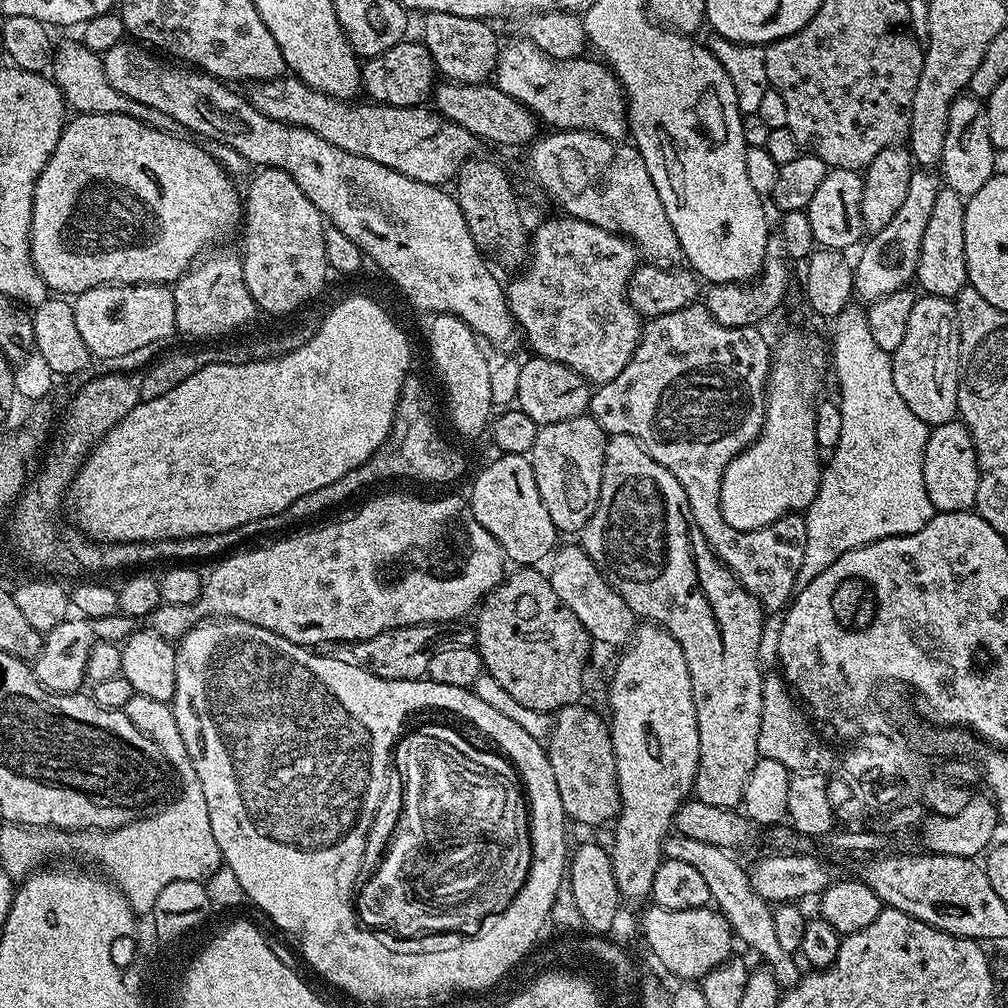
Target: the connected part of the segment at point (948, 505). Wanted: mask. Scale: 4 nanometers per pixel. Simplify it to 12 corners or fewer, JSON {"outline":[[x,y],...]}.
{"outline":[[963,420],[935,425],[922,462],[936,512],[975,509],[976,447]]}

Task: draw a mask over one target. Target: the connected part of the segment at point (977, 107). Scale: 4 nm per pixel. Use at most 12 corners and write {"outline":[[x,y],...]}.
{"outline":[[985,101],[950,106],[943,183],[978,194],[997,171]]}

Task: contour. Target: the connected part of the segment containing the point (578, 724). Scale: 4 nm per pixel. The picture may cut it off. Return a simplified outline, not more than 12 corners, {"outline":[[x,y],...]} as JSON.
{"outline":[[583,704],[555,713],[546,747],[571,821],[619,815],[609,725]]}

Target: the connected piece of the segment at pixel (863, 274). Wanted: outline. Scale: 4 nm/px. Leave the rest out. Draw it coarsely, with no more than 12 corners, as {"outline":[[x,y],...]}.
{"outline":[[913,171],[906,199],[854,260],[855,295],[913,283],[941,177]]}

